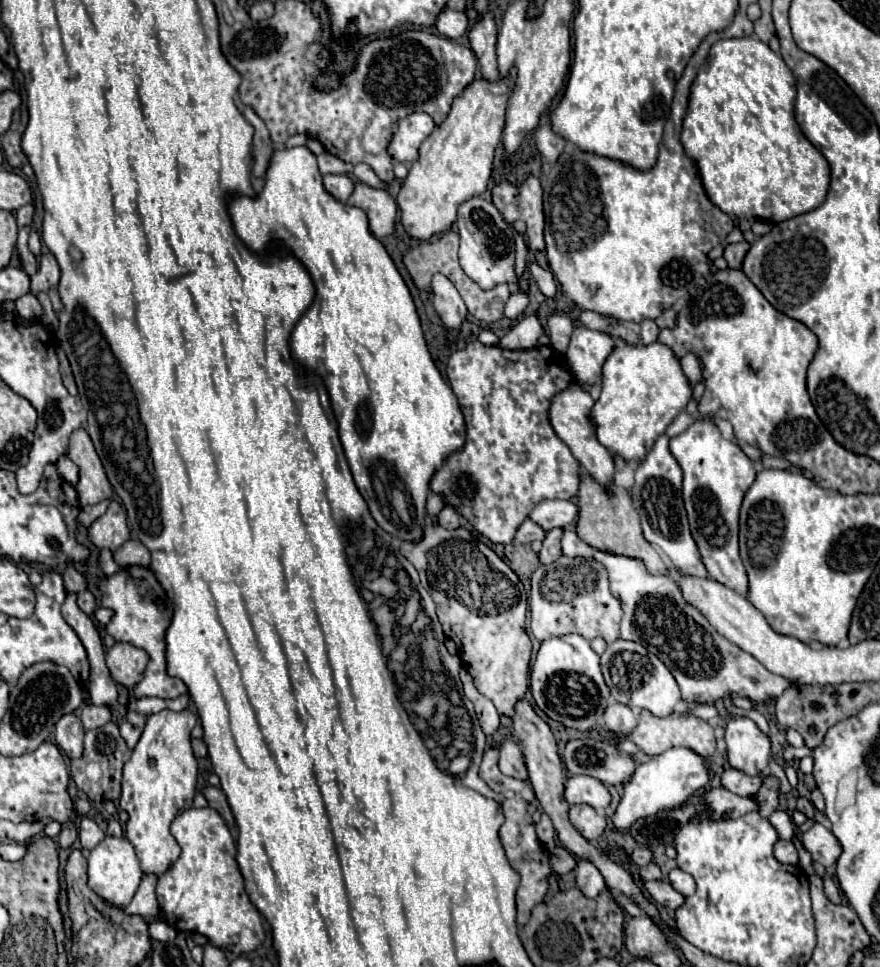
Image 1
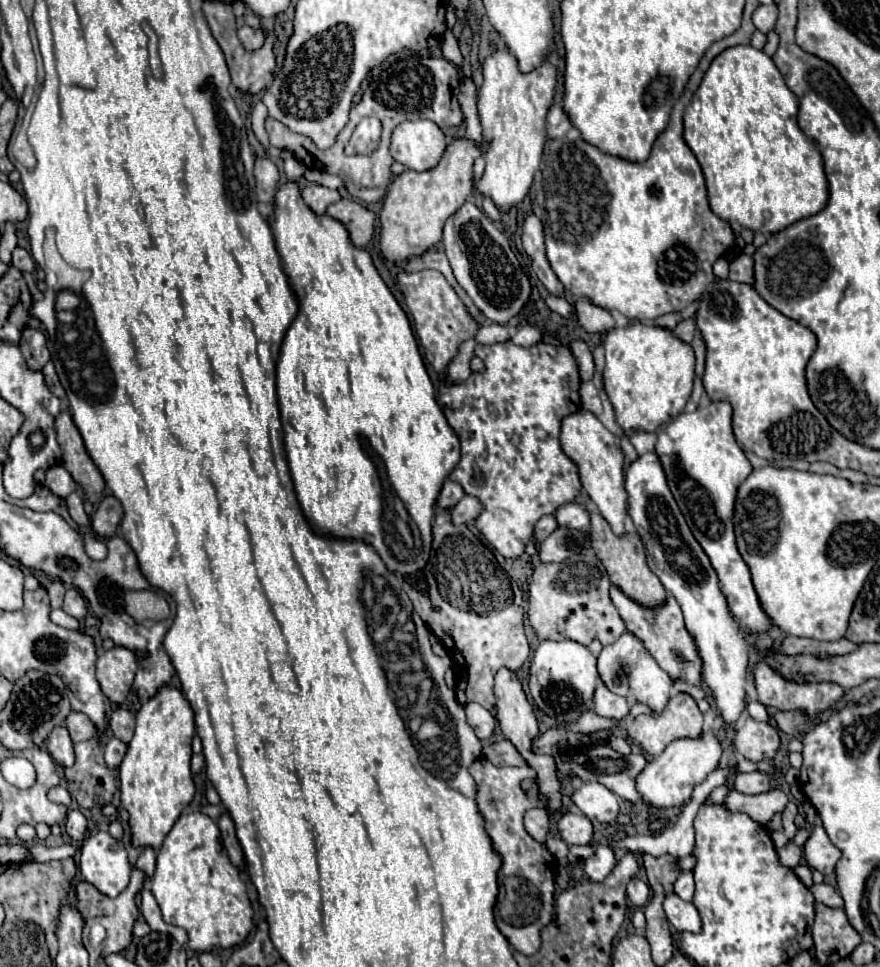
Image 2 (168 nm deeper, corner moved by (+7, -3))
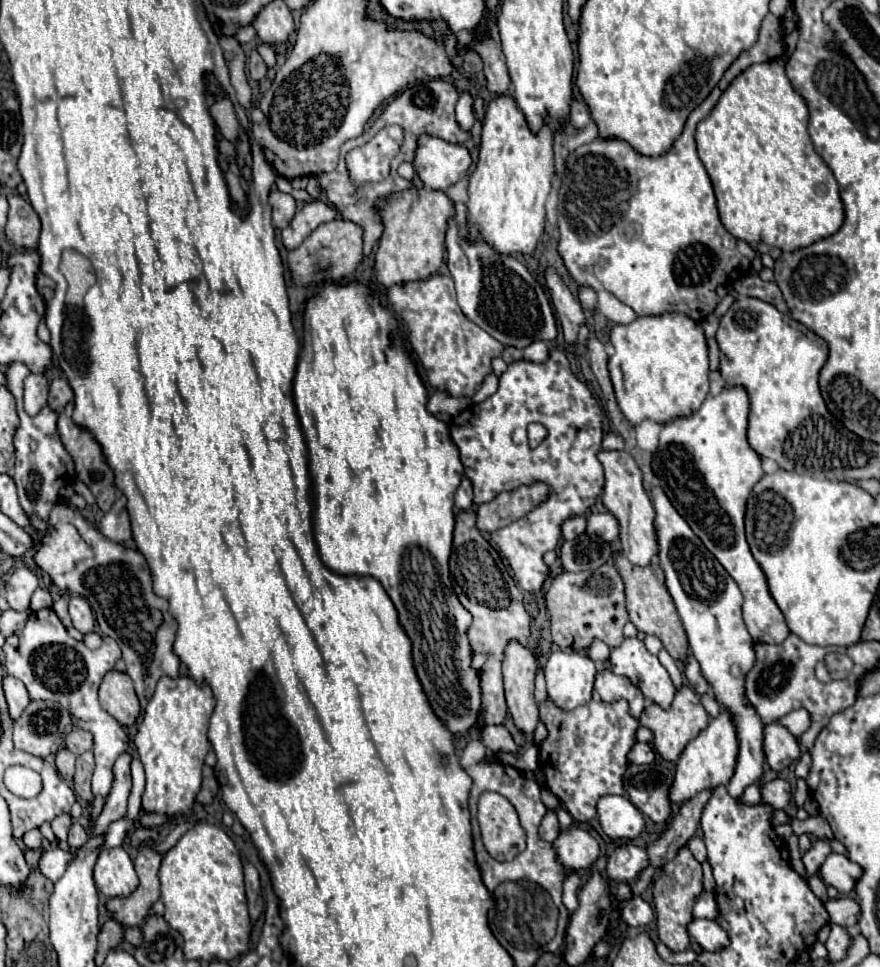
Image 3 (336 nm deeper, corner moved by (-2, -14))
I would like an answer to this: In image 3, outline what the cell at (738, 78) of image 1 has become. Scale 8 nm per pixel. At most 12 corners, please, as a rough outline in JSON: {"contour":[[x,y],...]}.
{"contour":[[753,64],[697,124],[719,218],[795,252],[841,228],[807,104]]}

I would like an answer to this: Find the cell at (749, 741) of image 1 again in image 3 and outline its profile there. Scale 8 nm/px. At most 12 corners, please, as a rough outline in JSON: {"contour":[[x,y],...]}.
{"contour":[[783,724],[765,726],[765,758],[775,772],[799,756],[799,740]]}

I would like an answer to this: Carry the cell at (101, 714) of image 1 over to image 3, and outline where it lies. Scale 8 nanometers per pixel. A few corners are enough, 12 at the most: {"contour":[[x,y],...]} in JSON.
{"contour":[[81,728],[65,736],[65,748],[83,754],[93,748],[93,736]]}

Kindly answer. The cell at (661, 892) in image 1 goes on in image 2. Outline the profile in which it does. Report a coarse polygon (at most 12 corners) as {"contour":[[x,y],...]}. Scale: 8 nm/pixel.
{"contour":[[676,893],[664,899],[668,921],[678,931],[698,933],[702,921],[692,903]]}

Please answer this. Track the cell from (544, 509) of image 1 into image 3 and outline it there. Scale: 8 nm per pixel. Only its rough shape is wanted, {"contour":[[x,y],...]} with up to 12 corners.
{"contour":[[611,512],[591,514],[587,532],[607,542],[619,538],[619,522]]}

